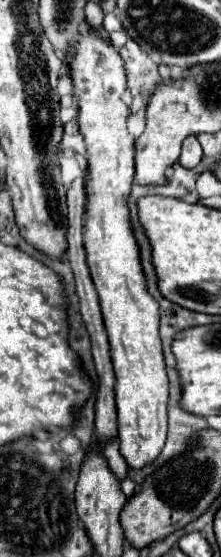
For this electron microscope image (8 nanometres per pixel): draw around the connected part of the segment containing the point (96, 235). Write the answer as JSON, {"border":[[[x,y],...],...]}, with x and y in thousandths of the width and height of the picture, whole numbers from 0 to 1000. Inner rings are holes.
{"border":[[[380,48],[344,74],[344,99],[317,110],[317,131],[335,145],[335,174],[362,196],[362,239],[389,253],[398,268],[398,393],[380,404],[380,440],[389,465],[416,504],[452,530],[452,551],[471,566],[471,583],[489,594],[498,634],[525,670],[525,727],[534,727],[534,785],[543,785],[543,813],[561,817],[588,842],[633,842],[688,831],[742,803],[751,792],[751,724],[760,724],[760,677],[742,662],[733,616],[715,601],[724,558],[715,544],[661,522],[661,497],[643,490],[624,440],[597,418],[588,386],[570,372],[570,354],[606,321],[606,246],[570,232],[570,214],[588,206],[570,181],[570,131],[561,110],[534,92],[452,70],[443,59]]]}

